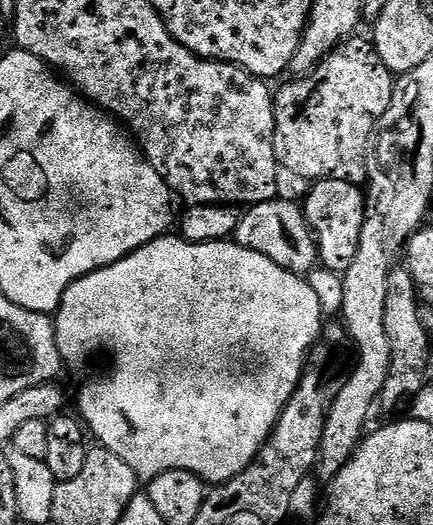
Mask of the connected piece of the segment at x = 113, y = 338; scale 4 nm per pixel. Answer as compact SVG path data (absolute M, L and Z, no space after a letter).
M166 234L152 240L147 246L124 256L119 262L101 268L97 272L79 278L63 294L61 305L55 313L57 348L61 363L73 372L85 372L81 376L81 412L79 416L88 431L97 435L96 443L102 448L119 454L131 470L138 474L156 474L169 468L187 470L201 477L206 485L226 484L257 457L265 439L273 432L277 419L283 414L297 384L309 349L323 332L323 313L315 290L311 290L304 275L275 266L271 258L259 254L232 239L207 240L196 244L180 234Z

